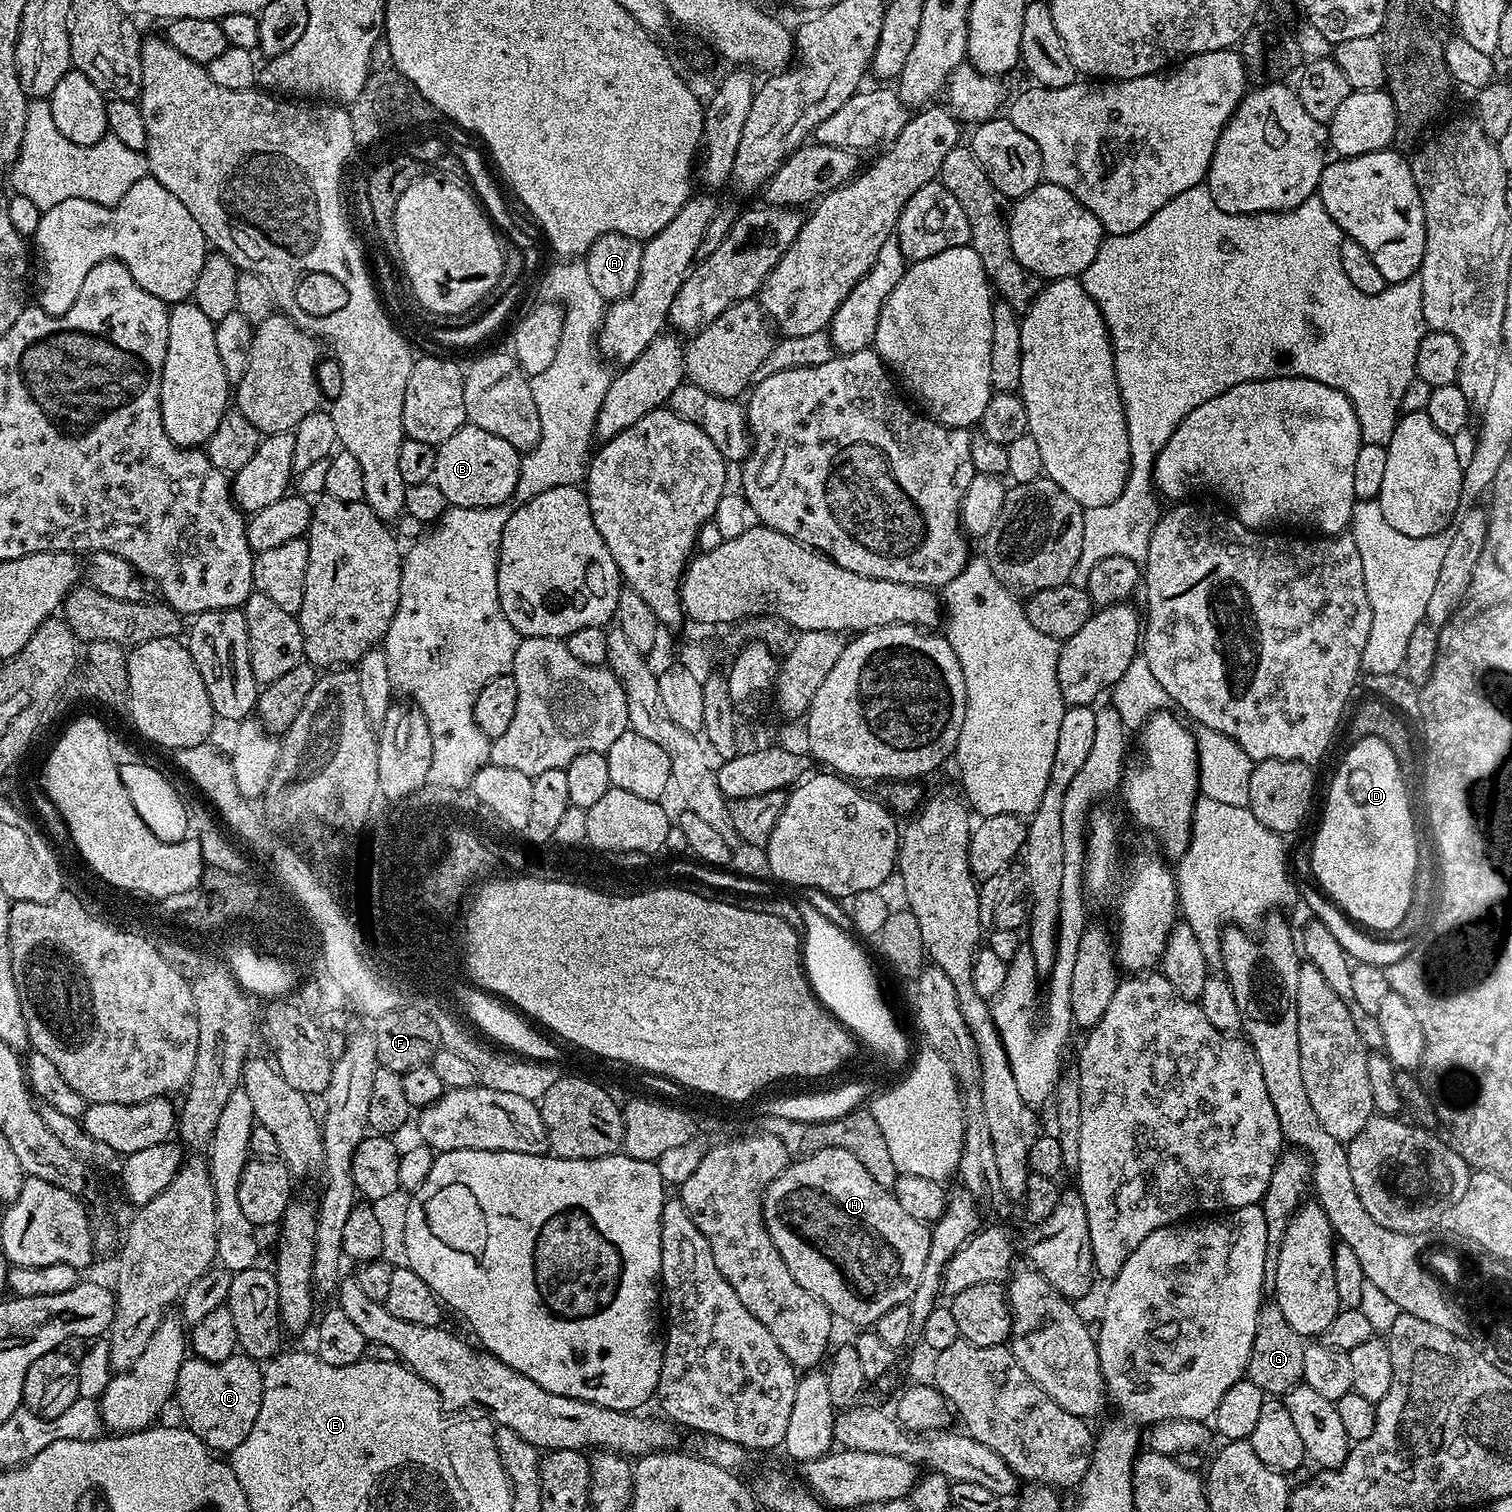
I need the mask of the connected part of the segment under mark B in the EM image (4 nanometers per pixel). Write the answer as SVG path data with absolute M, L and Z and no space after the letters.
M465 423L436 448L434 482L454 508L499 508L516 494L521 453L510 442Z

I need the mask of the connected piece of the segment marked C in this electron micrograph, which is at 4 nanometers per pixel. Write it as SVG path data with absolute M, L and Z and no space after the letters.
M233 1354L218 1362L185 1358L178 1370L174 1393L183 1427L189 1428L213 1453L230 1454L250 1434L250 1426L258 1418L263 1377L261 1365L243 1354Z

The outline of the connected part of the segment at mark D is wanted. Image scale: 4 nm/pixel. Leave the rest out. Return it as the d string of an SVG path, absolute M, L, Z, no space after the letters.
M1361 736L1355 742L1357 744L1337 766L1336 777L1328 788L1324 817L1312 844L1312 872L1324 896L1350 921L1365 929L1387 934L1392 927L1399 926L1410 910L1412 894L1416 891L1416 871L1422 859L1418 850L1421 837L1418 835L1418 820L1416 824L1416 816L1412 813L1412 800L1404 785L1404 772L1400 769L1402 761L1396 755L1396 749L1380 736Z

